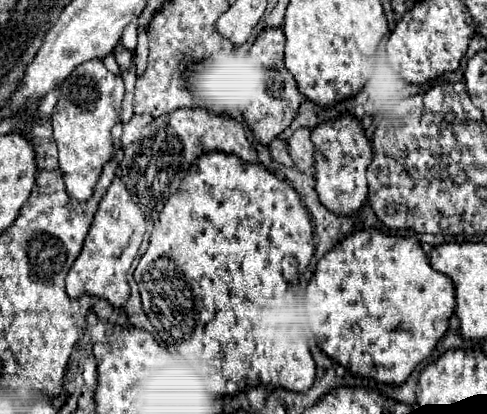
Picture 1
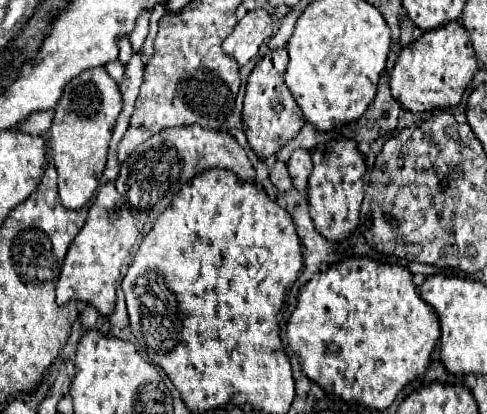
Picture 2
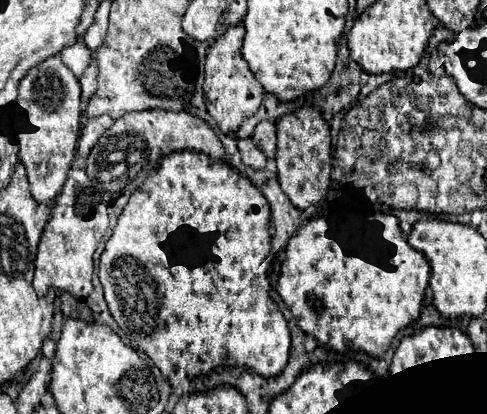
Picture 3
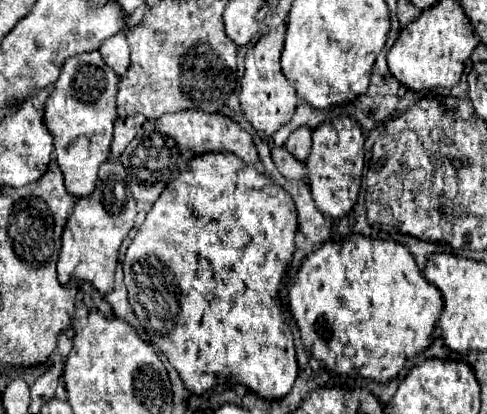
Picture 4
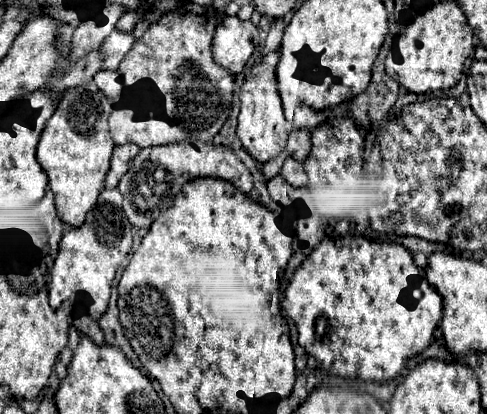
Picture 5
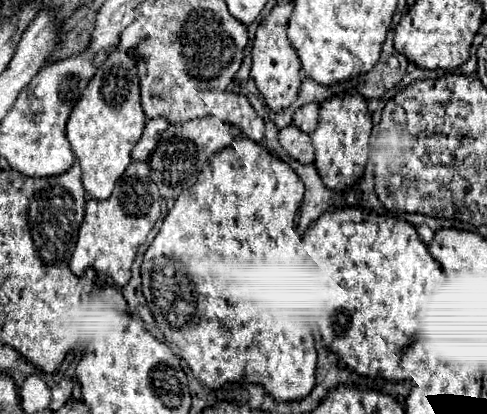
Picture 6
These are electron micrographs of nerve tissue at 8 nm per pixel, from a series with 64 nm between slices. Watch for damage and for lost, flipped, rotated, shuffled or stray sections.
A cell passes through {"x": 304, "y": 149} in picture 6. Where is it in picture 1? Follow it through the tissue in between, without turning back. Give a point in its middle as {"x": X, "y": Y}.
{"x": 278, "y": 149}

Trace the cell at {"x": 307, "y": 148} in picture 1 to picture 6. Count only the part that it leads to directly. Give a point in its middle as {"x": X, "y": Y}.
{"x": 306, "y": 118}

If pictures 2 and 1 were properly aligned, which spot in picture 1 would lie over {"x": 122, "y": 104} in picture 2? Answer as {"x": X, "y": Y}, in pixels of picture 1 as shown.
{"x": 120, "y": 93}

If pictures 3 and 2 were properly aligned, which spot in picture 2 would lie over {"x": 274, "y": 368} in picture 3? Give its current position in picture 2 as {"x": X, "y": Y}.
{"x": 277, "y": 409}

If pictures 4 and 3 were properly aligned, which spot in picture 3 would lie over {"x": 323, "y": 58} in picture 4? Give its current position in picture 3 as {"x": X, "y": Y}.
{"x": 281, "y": 47}

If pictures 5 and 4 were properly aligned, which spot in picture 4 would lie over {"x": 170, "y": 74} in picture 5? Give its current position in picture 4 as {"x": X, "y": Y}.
{"x": 174, "y": 46}

